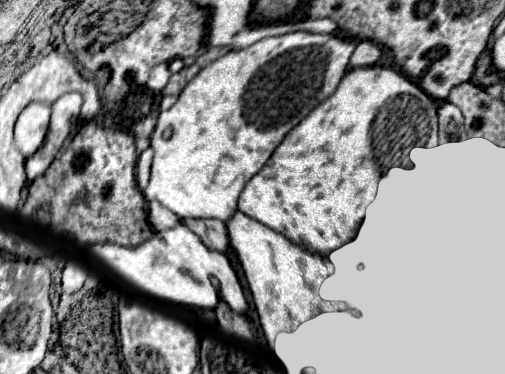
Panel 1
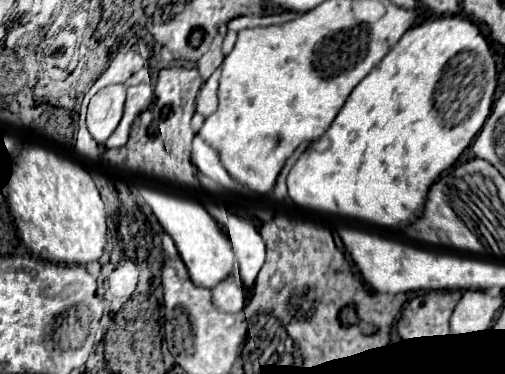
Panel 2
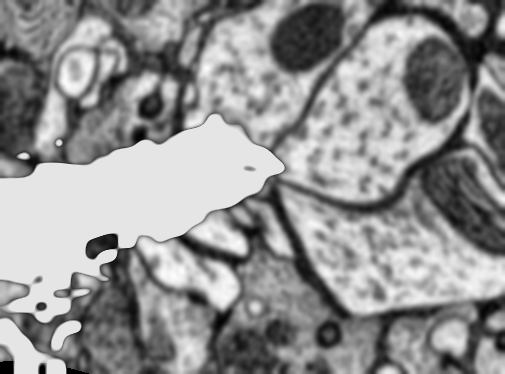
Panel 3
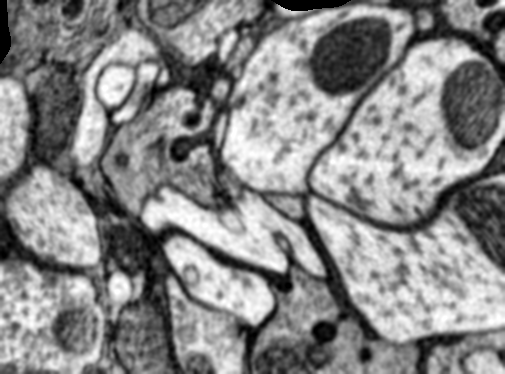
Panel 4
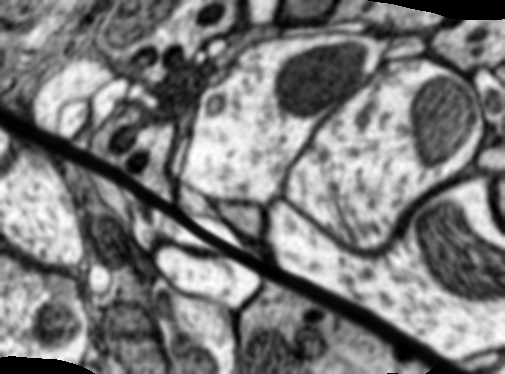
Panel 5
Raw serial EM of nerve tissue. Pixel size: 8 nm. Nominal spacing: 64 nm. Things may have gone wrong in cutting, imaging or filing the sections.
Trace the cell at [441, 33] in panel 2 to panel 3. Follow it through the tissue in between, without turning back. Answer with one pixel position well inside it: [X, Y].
[362, 136]

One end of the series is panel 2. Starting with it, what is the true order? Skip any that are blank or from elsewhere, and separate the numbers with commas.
2, 3, 4, 1, 5

